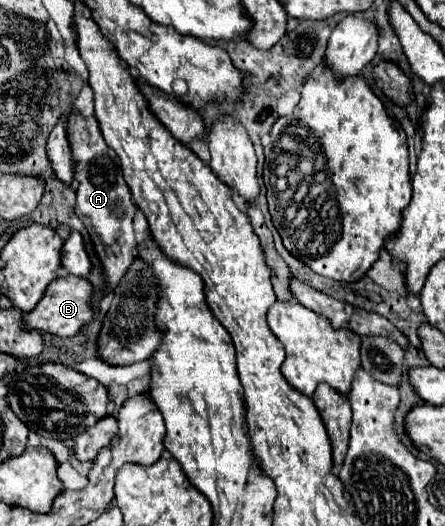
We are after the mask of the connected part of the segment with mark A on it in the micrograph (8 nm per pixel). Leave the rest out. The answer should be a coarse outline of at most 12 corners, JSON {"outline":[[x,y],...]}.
{"outline":[[71,109],[75,213],[113,289],[137,207],[97,119]]}

